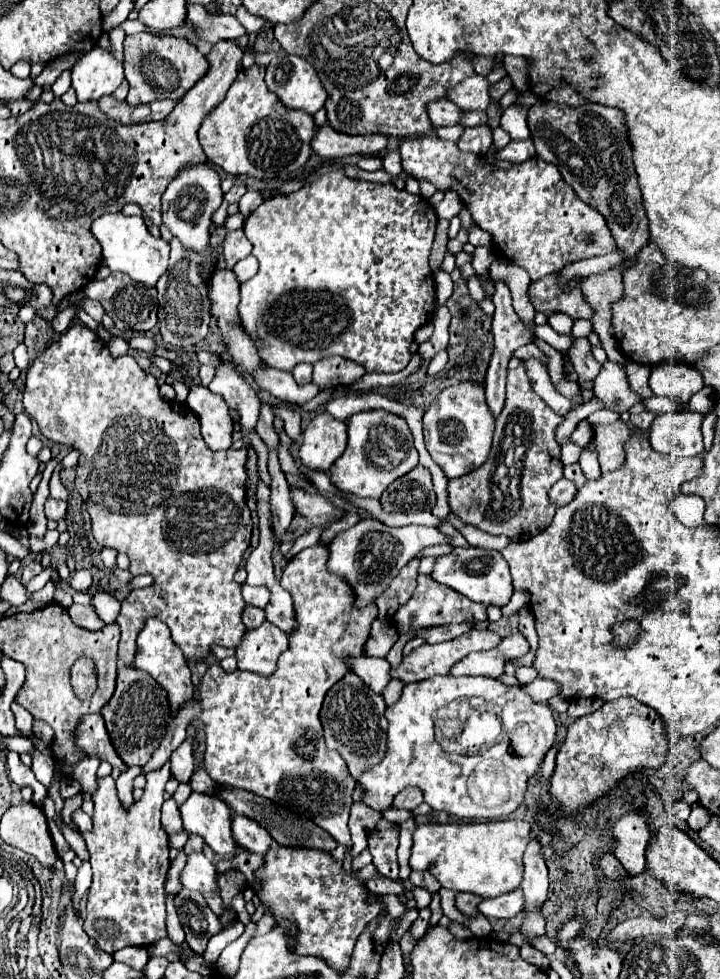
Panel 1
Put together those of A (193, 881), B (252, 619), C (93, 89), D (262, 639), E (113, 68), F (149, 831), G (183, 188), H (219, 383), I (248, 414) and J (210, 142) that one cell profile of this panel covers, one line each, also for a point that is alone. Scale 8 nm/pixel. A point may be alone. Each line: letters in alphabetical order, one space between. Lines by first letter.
A
B
C E
D
F
G
H I
J

